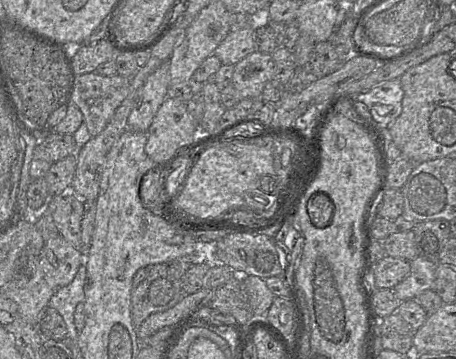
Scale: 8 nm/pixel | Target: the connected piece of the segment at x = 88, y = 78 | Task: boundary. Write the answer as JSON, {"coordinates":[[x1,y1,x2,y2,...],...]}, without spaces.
{"coordinates":[[89,72,75,75,70,103,74,103,81,111,91,137,106,127,127,97,130,81,131,77,119,74]]}

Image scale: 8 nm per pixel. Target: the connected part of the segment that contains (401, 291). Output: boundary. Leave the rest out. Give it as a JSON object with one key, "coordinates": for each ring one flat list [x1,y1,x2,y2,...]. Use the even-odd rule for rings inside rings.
{"coordinates":[[422,257,410,261,410,273,399,284,392,288,394,296,399,301,414,299,425,290,431,290,435,280,437,263]]}

